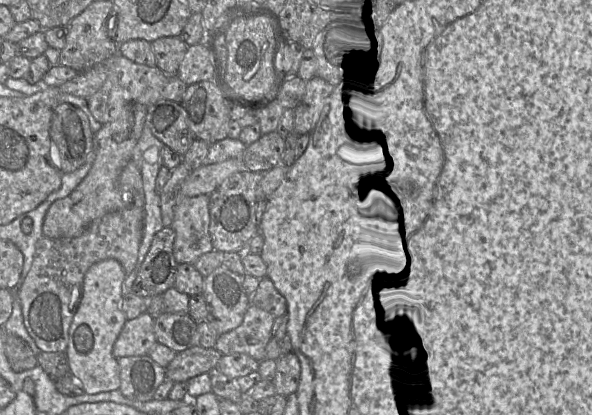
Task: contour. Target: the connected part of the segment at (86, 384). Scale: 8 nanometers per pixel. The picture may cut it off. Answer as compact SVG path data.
M115 259L99 261L85 273L82 297L69 329L65 354L70 374L86 394L120 388L120 367L113 355L113 346L127 320L122 310L125 277L122 265Z

